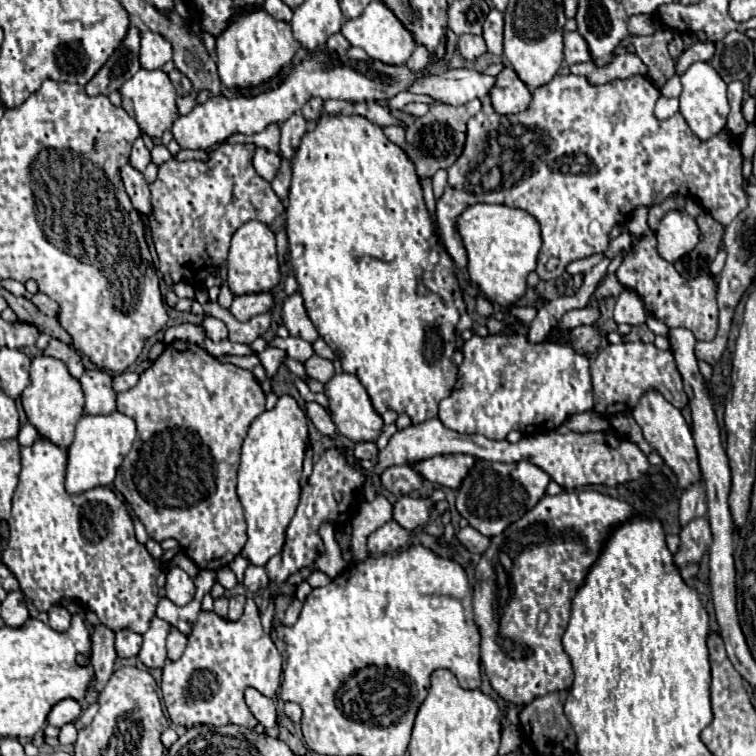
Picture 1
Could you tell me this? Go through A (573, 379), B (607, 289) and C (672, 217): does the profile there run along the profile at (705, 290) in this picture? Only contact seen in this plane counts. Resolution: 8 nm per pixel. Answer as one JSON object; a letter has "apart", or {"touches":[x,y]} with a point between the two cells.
{"A":"apart","B":{"touches":[619,280]},"C":{"touches":[659,252]}}

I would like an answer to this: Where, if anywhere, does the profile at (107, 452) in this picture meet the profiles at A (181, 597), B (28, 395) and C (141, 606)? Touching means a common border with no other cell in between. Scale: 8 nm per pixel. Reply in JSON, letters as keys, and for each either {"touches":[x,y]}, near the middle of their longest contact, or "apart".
{"A":"apart","B":{"touches":[75,430]},"C":{"touches":[81,492]}}

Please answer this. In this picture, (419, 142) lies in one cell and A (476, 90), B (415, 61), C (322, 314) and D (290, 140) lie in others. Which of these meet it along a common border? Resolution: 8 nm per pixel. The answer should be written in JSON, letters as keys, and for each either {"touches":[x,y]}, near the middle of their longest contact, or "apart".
{"A":{"touches":[458,105]},"B":"apart","C":{"touches":[413,164]},"D":"apart"}

